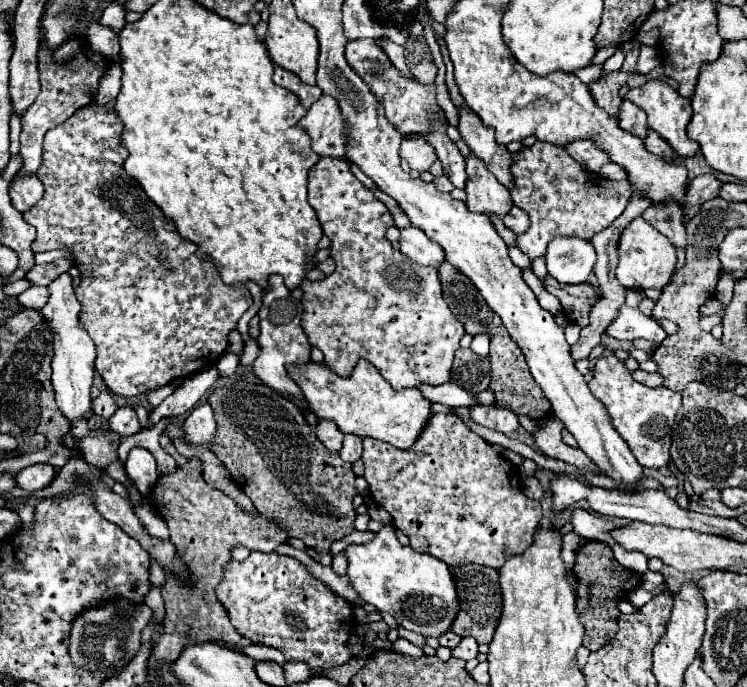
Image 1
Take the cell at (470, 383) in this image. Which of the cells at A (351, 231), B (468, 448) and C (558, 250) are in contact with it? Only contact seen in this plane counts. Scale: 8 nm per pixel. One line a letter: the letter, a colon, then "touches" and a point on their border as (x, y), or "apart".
A: touches (452, 365)
B: apart
C: apart

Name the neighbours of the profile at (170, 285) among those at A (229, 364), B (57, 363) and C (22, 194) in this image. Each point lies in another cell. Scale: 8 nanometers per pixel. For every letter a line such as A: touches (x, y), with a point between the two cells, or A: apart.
A: touches (220, 357)
B: touches (85, 329)
C: touches (42, 194)

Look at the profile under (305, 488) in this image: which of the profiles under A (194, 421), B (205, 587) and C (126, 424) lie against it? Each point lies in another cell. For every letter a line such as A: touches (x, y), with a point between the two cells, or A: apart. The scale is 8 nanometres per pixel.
A: touches (214, 421)
B: touches (274, 519)
C: apart

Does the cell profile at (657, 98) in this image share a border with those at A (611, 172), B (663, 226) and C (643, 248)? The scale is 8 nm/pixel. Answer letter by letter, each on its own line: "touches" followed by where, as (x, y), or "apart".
A: apart
B: apart
C: apart

